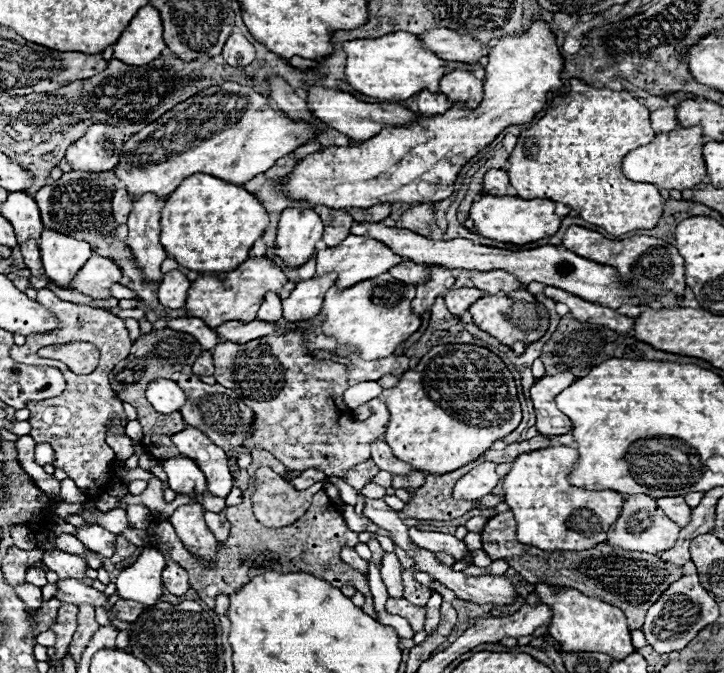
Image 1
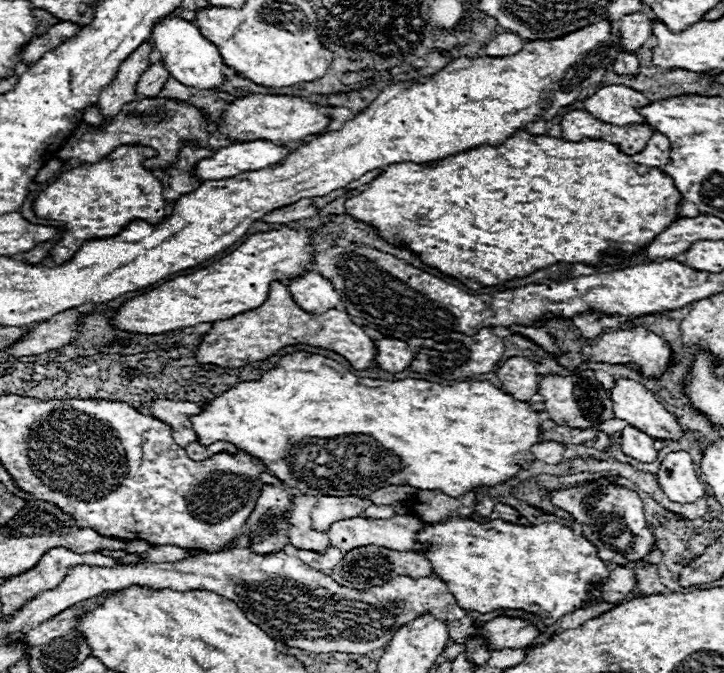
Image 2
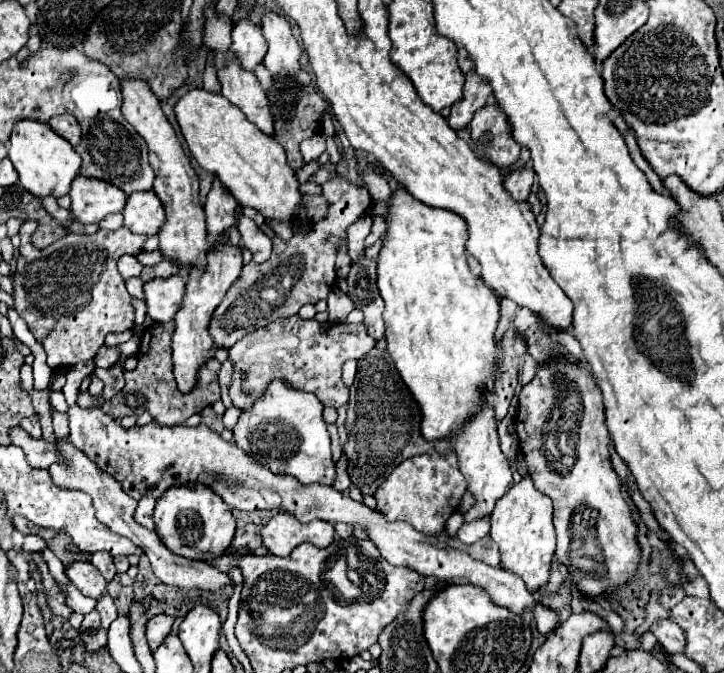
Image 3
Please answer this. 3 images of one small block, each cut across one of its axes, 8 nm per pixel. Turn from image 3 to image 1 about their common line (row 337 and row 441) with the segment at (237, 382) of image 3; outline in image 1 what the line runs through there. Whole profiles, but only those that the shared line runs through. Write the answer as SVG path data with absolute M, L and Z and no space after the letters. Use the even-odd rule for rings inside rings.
M290 330L282 336L262 336L254 342L246 342L246 346L238 346L234 342L222 342L214 348L214 378L218 384L232 388L240 398L244 398L246 406L250 406L256 414L256 422L252 426L252 436L244 440L244 446L256 450L272 452L290 472L304 472L308 468L322 468L328 476L342 478L350 466L364 462L370 458L370 442L386 432L386 424L390 412L386 402L378 398L372 399L367 404L372 409L372 414L364 422L354 422L348 406L342 402L342 394L348 388L346 380L346 366L332 360L314 360L308 354L304 344L302 330Z

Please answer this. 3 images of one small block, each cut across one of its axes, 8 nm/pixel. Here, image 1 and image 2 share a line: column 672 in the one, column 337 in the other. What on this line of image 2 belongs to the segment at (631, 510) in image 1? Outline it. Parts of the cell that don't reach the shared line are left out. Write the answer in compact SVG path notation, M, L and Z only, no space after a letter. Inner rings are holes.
M392 516L392 518L380 518L380 520L368 520L368 518L348 518L348 520L340 520L336 524L332 524L332 528L328 530L328 536L330 536L330 542L334 546L338 546L340 550L348 552L352 548L358 548L358 546L368 546L368 544L374 544L374 546L386 546L390 550L414 550L414 552L422 552L426 550L430 544L420 544L416 542L414 534L418 530L424 528L424 522L414 518L414 516Z

